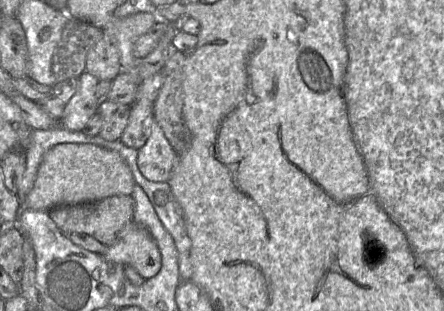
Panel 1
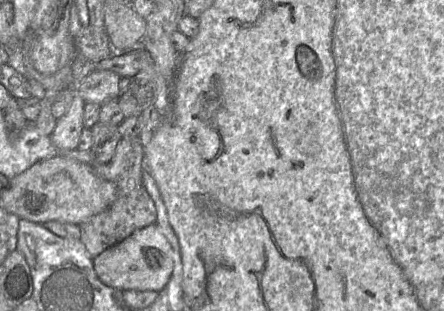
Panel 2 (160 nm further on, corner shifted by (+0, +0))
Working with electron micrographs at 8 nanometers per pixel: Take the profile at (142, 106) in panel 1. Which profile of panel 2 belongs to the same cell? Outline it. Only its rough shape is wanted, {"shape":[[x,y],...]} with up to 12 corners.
{"shape":[[122,138],[108,163],[117,189],[79,224],[92,258],[157,224],[142,180],[139,138]]}

